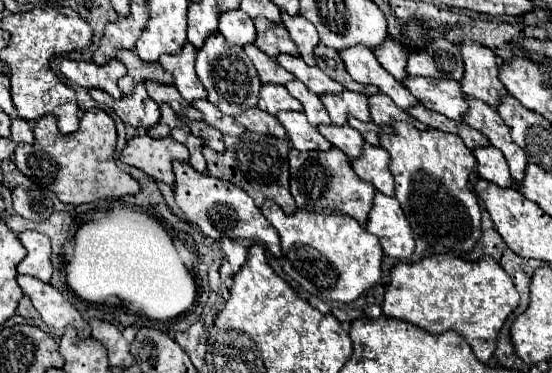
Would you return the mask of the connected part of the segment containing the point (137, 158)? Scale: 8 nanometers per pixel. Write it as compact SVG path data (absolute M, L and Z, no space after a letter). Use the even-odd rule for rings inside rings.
M137 134L125 144L119 160L143 170L157 182L173 186L173 160L187 162L189 150L183 144L175 142L171 136L151 138L149 134Z

